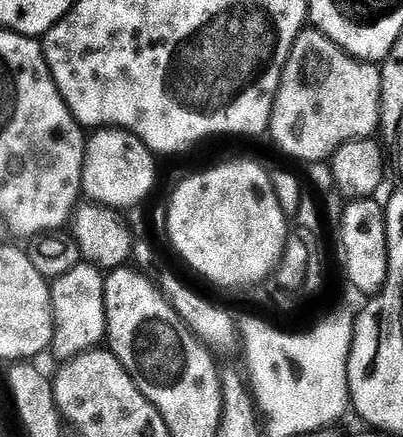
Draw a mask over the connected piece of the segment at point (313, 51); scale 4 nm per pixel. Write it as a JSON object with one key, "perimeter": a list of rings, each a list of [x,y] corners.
{"perimeter":[[[304,29],[297,37],[293,49],[287,58],[287,64],[281,77],[281,85],[277,89],[277,97],[273,105],[271,114],[271,125],[269,128],[270,138],[275,138],[275,143],[287,155],[292,155],[295,159],[304,159],[307,163],[319,163],[330,160],[331,155],[341,145],[345,145],[354,139],[370,139],[379,131],[379,114],[381,113],[381,73],[379,67],[374,63],[364,63],[361,59],[354,59],[348,51],[342,51],[328,35],[314,29]]]}

